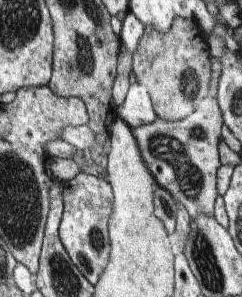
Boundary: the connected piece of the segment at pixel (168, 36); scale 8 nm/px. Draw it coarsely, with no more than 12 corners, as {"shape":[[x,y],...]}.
{"shape":[[195,20],[145,26],[132,53],[159,118],[209,93],[211,55]]}

